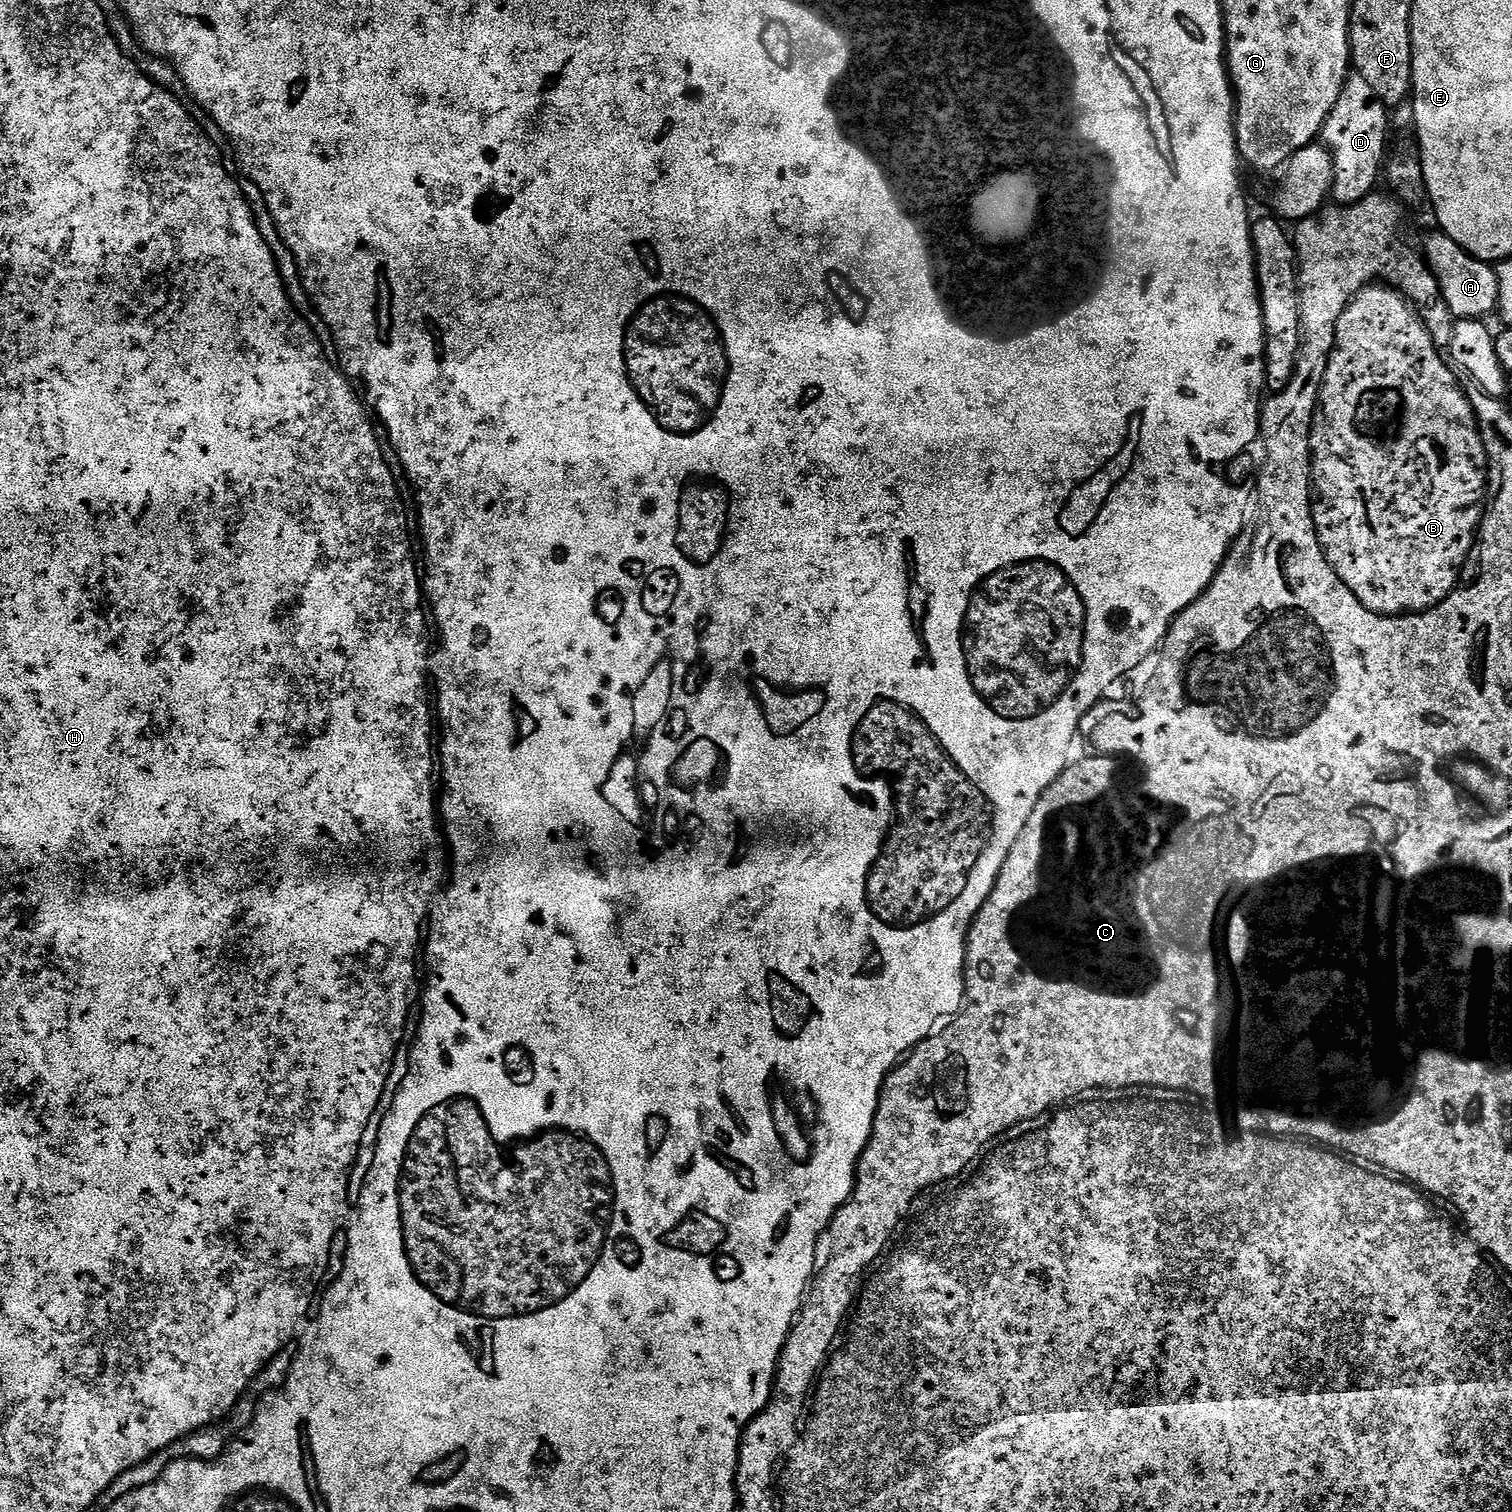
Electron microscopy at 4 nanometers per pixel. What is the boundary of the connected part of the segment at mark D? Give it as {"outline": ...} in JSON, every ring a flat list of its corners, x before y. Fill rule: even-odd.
{"outline":[[1351,73,1338,96,1320,135,1321,143,1332,153,1331,199,1337,204,1353,204,1375,191,1388,154,1388,108,1361,75]]}

